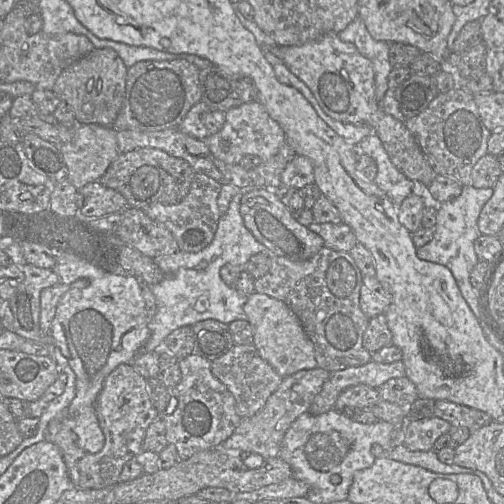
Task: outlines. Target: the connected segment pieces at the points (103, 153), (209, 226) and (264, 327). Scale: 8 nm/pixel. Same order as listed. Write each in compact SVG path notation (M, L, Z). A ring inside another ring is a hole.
M76 122L72 126L73 136L69 142L60 147L60 151L68 170L67 179L75 188L80 189L88 183L99 180L120 152L113 127Z
M195 172L189 192L180 203L173 205L154 203L144 211L151 219L163 223L170 230L178 244L179 251L196 253L211 243L217 230L221 218L217 204L221 186L213 178Z
M253 292L248 296L243 309L253 330L253 345L261 358L271 365L277 374L284 378L300 370L318 367L312 341L305 333L297 315L283 301Z

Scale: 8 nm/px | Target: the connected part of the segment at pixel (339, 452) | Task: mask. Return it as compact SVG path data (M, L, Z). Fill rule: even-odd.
M337 431L315 434L304 446L310 466L320 472L328 472L339 465L349 449L349 440Z

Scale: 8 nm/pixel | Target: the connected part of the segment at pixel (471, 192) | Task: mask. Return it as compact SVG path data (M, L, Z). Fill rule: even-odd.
M467 185L463 187L457 198L439 204L432 240L416 249L418 258L444 265L451 271L463 298L480 323L482 315L477 299L477 289L470 282L470 273L479 261L474 249L474 242L481 235L478 229L478 217L493 193L492 188L475 188L472 185Z

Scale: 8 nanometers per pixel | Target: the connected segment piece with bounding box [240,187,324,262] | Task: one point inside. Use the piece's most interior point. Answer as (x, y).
(270, 221)

